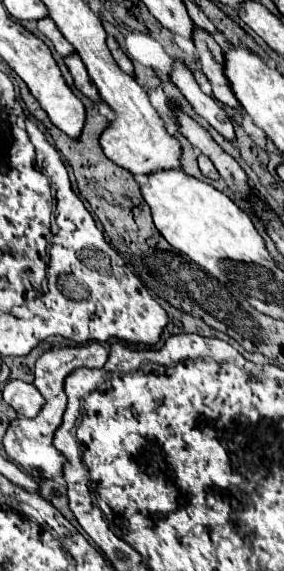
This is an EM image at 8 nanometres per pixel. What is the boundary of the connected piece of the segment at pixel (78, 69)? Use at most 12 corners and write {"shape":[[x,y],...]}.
{"shape":[[78,54],[64,58],[76,88],[102,102]]}

